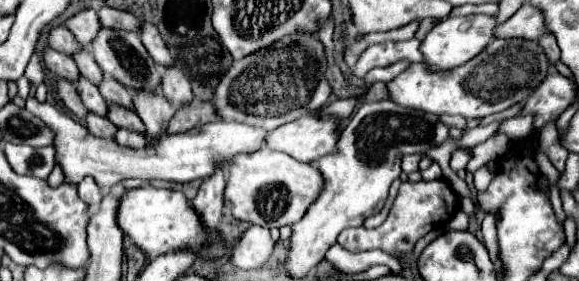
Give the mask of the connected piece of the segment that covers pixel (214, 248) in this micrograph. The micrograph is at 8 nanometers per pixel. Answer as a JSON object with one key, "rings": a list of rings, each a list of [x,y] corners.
{"rings":[[[142,186],[126,190],[118,204],[116,214],[120,230],[130,236],[130,240],[148,256],[160,256],[162,252],[172,252],[174,248],[186,248],[186,244],[198,244],[198,254],[208,258],[222,258],[226,246],[216,234],[202,236],[202,224],[198,224],[198,214],[190,208],[190,202],[182,192],[164,190],[154,186]]]}

